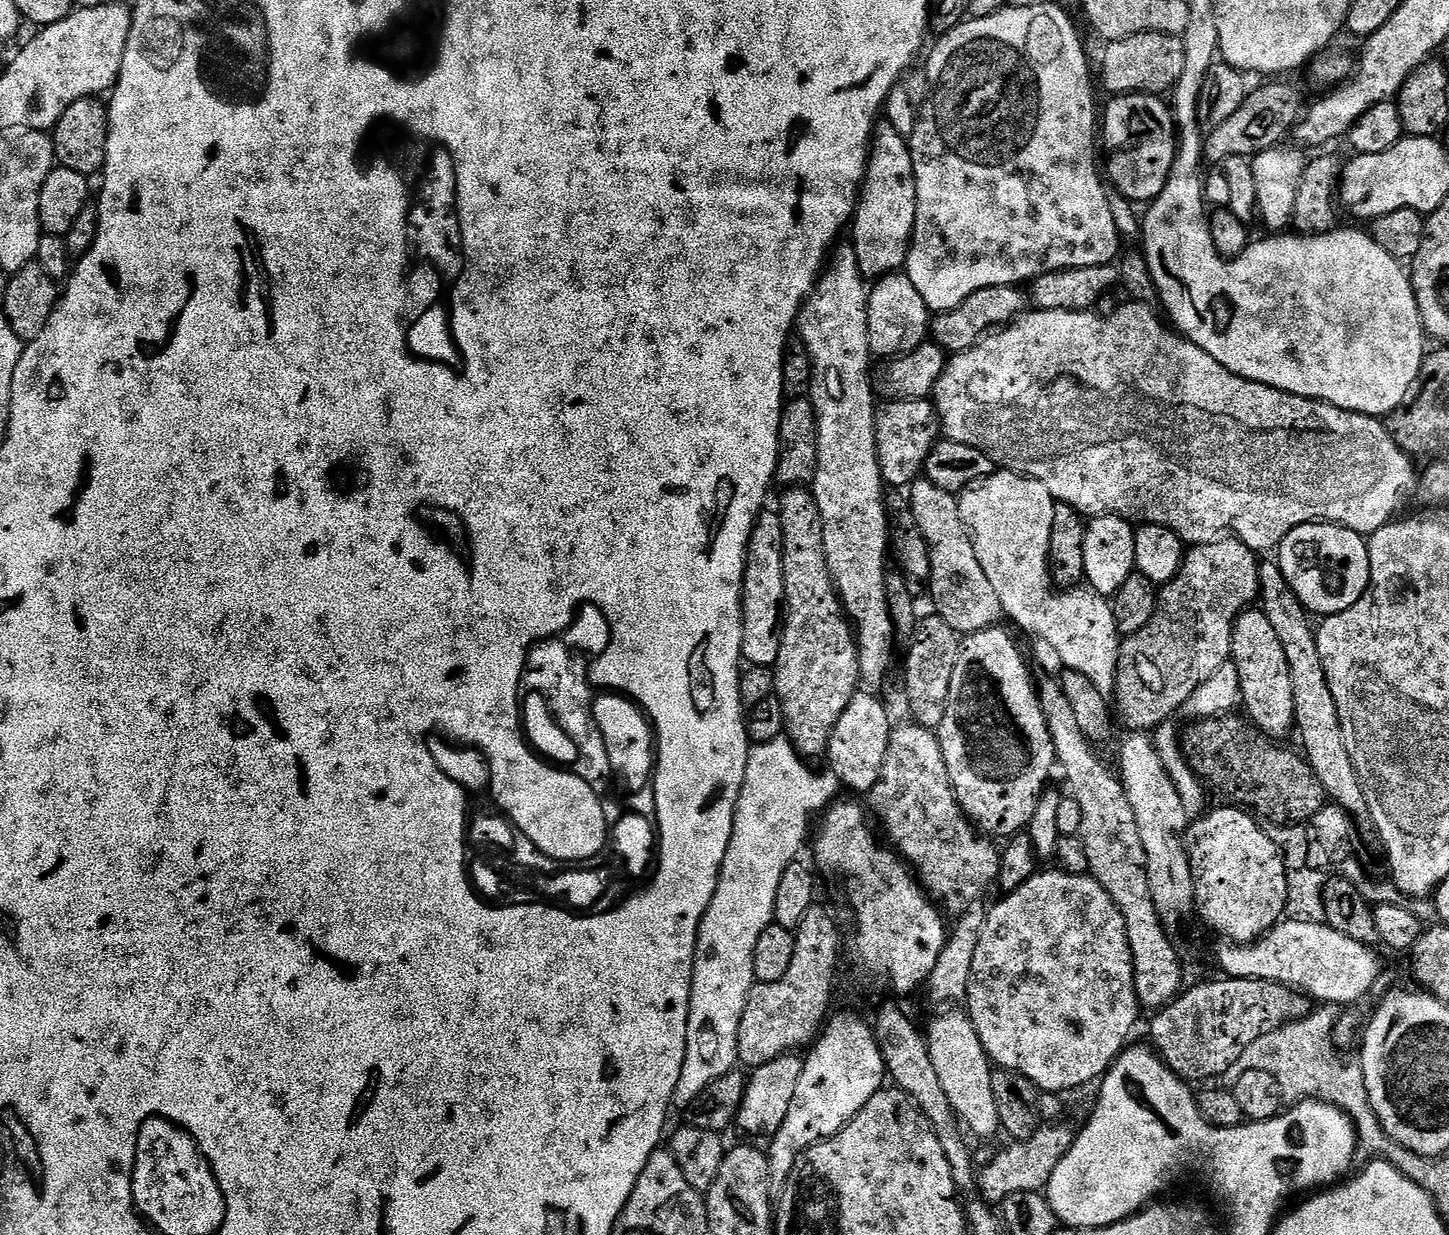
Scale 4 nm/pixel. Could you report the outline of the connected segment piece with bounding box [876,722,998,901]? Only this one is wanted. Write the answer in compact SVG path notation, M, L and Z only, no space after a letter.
M915 722L897 723L890 734L876 812L884 819L887 843L912 869L923 887L937 901L969 895L972 884L995 879L991 864L998 860L998 848L965 816L943 760L937 733Z

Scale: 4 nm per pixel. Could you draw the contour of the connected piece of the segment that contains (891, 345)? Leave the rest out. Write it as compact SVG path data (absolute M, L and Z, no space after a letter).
M897 270L879 277L868 293L868 337L873 357L895 358L915 350L929 339L928 319L926 302L907 274Z

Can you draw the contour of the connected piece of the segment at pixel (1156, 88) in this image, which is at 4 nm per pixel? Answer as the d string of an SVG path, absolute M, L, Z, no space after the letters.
M1143 32L1125 40L1114 40L1107 45L1104 61L1098 68L1098 76L1104 79L1112 94L1168 94L1181 77L1184 61L1183 39L1173 38L1161 32Z

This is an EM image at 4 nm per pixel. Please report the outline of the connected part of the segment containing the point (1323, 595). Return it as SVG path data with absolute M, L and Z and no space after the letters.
M1303 524L1290 534L1280 544L1278 549L1278 563L1290 590L1300 599L1300 605L1313 617L1337 616L1354 607L1368 591L1370 584L1370 554L1368 542L1360 533L1343 528L1341 524Z

